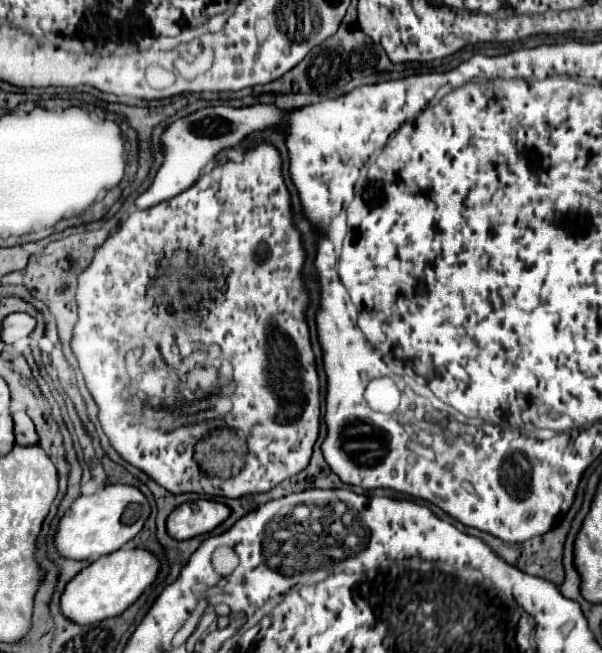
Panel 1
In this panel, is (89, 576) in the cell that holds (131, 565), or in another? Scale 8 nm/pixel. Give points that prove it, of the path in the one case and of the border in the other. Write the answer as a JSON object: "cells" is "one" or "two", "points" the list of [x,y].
{"cells":"one","points":[[124,585]]}

